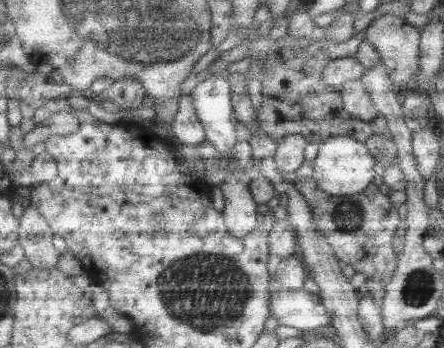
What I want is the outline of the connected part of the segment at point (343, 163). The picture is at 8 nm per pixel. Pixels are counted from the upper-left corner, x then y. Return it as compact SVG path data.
M335 136L321 146L319 156L315 160L313 180L319 184L323 192L331 196L353 196L353 194L363 192L373 180L375 174L371 168L373 168L373 158L371 154L367 154L363 142L357 142L347 136Z

